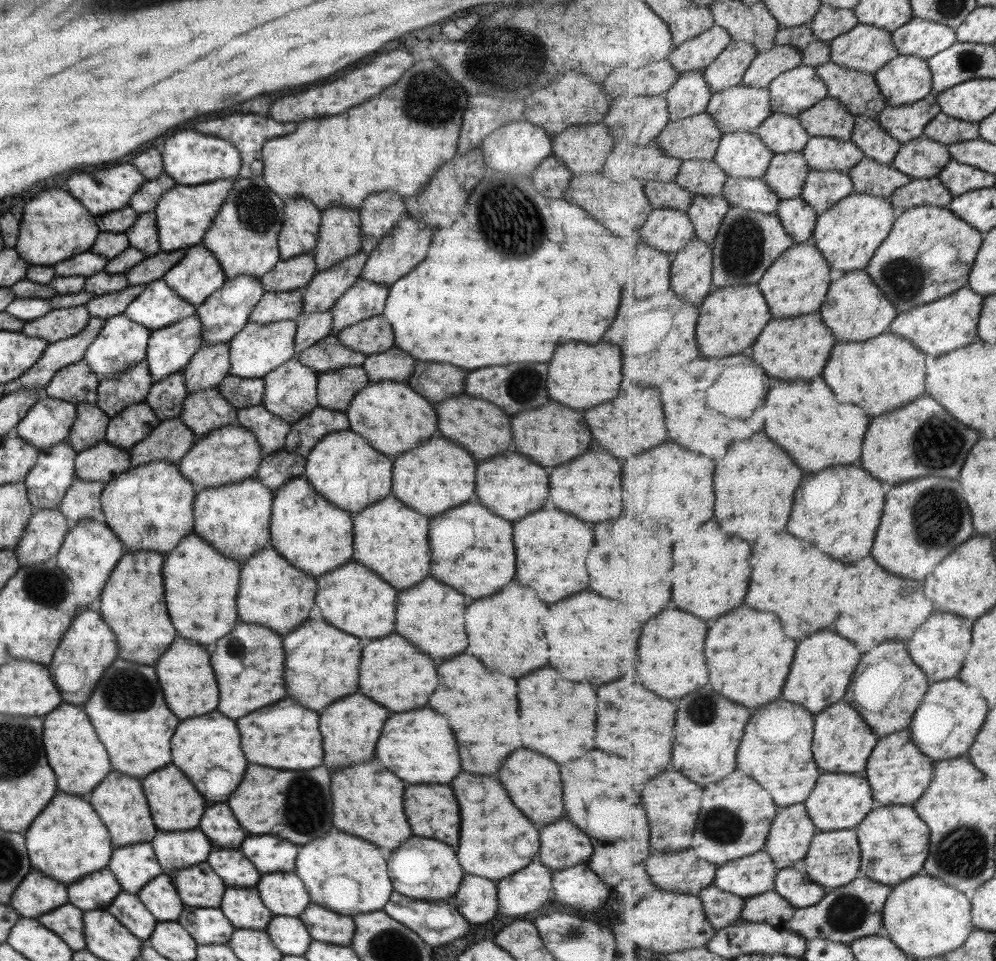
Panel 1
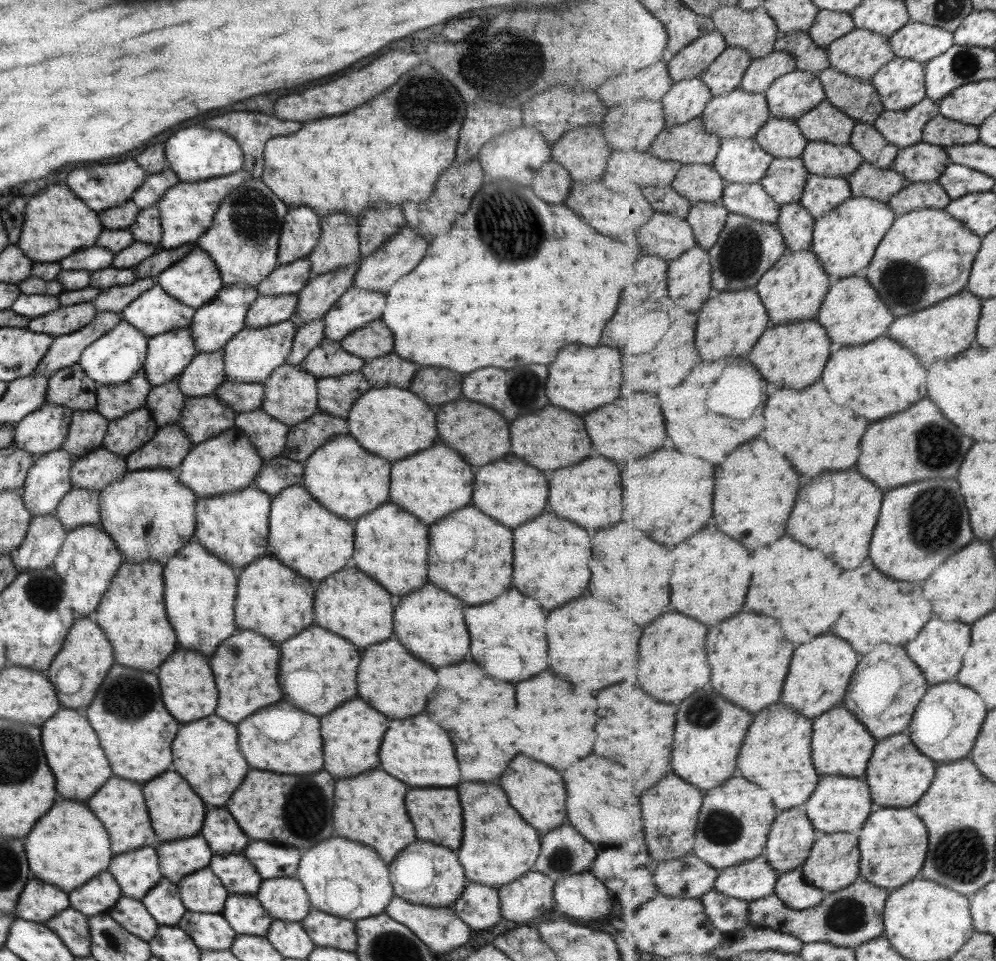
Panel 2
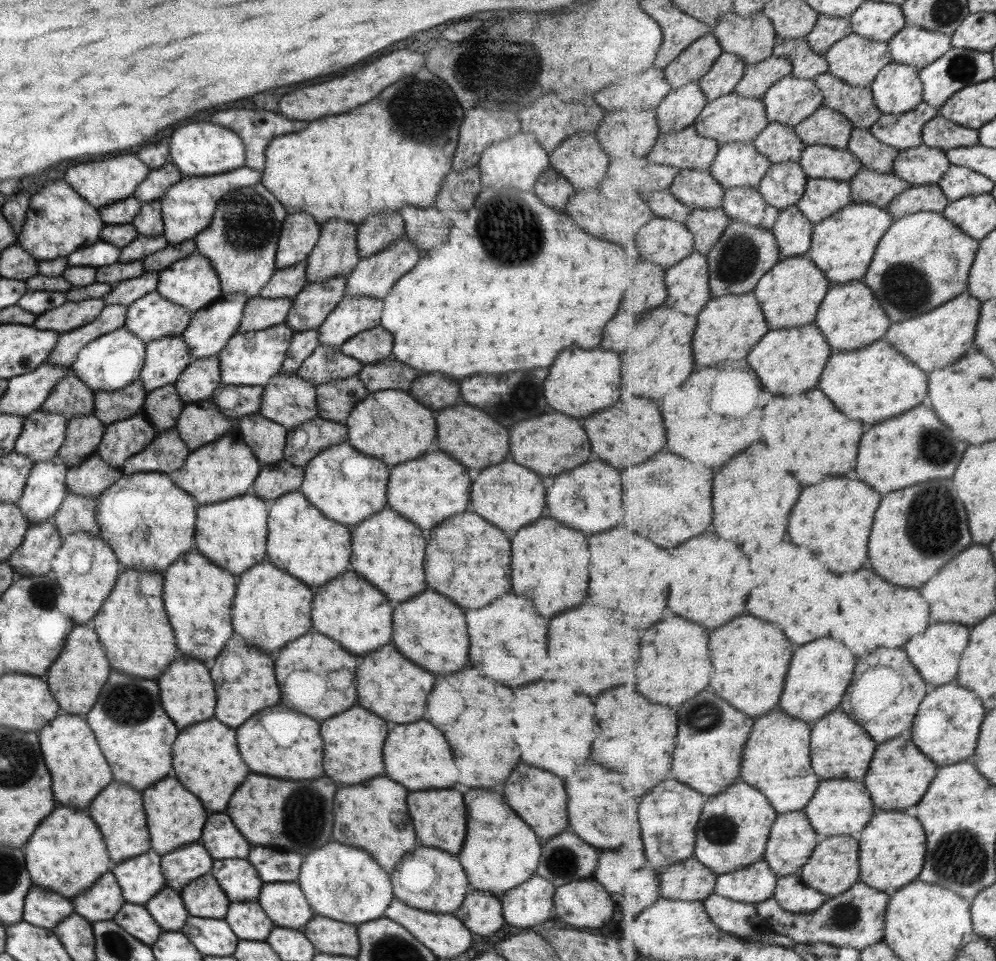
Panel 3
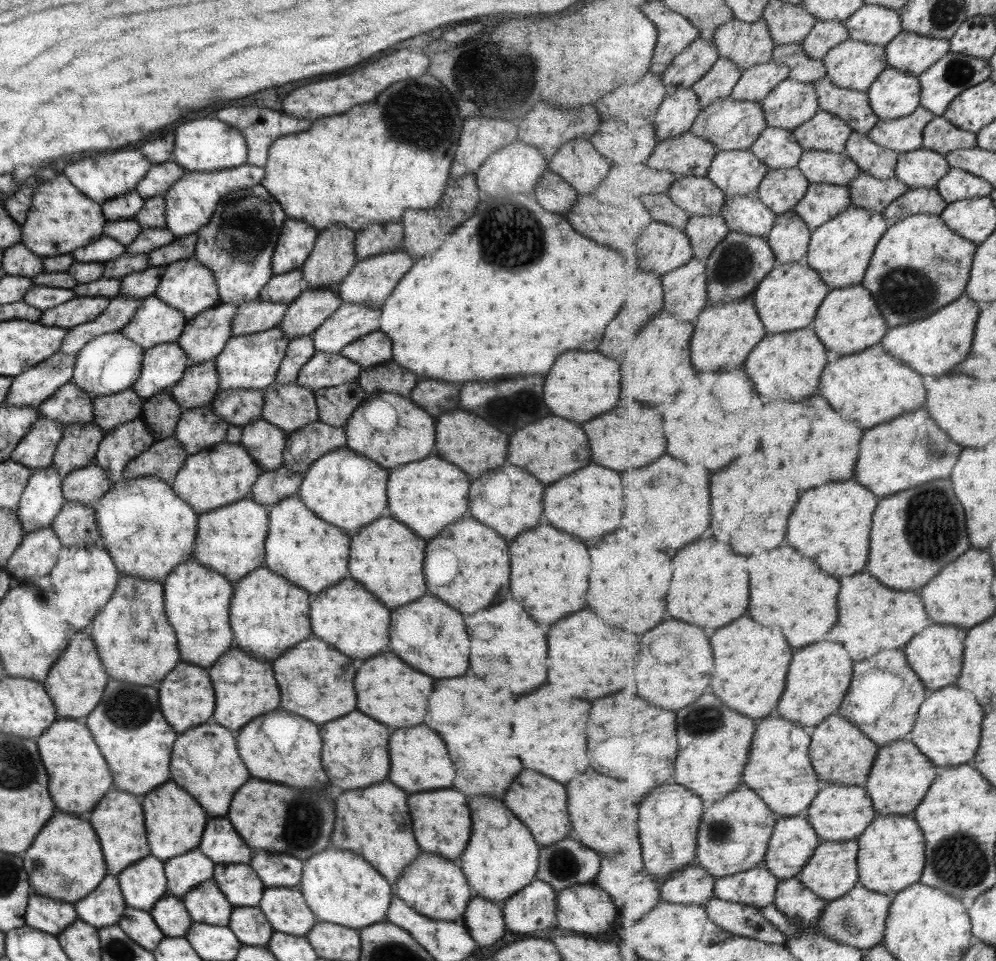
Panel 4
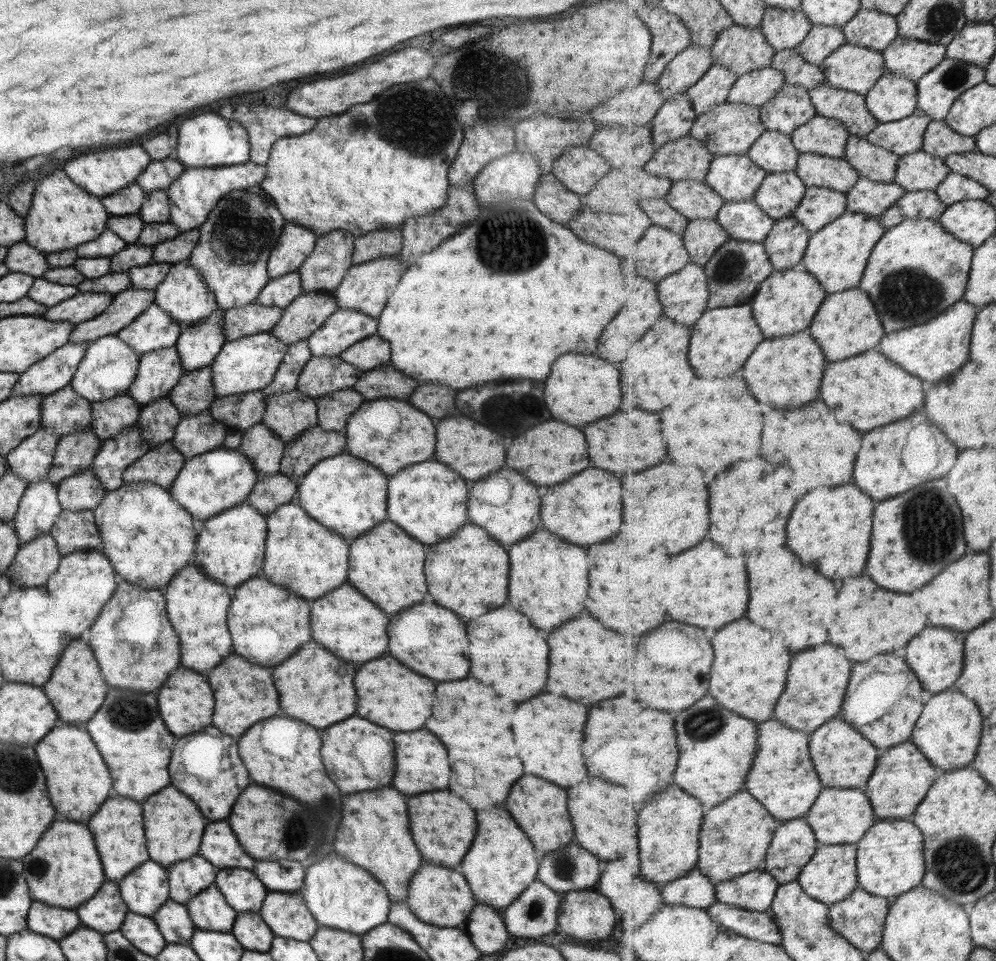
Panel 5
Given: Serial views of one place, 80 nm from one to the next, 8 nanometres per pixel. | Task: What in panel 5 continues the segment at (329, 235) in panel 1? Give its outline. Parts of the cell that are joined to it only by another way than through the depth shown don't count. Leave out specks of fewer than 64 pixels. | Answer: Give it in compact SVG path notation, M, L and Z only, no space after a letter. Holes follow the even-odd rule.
M329 232L316 237L314 249L296 270L303 292L330 293L339 286L351 264L354 237Z

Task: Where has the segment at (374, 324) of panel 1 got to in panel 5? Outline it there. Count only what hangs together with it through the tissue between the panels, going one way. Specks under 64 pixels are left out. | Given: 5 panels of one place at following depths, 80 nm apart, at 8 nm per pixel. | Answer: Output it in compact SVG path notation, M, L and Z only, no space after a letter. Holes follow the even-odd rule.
M372 334L345 349L338 356L357 371L365 372L373 368L388 365L390 362L390 348L388 342Z

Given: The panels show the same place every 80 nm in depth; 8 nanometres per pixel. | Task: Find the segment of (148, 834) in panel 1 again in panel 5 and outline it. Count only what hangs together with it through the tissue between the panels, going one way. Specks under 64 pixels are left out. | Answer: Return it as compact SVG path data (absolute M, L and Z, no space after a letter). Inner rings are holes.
M119 796L107 798L103 802L103 806L87 822L89 832L93 834L93 840L95 840L95 848L99 854L104 878L107 881L118 884L123 877L127 877L131 871L148 860L142 822L140 803L135 804L135 802L131 802L127 798L119 798Z

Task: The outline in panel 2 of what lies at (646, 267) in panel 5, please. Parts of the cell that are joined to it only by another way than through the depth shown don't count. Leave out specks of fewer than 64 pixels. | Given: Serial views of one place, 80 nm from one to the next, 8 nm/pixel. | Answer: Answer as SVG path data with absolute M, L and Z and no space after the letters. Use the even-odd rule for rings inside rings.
M655 211L652 219L638 232L641 252L671 262L698 244L694 227L678 215Z

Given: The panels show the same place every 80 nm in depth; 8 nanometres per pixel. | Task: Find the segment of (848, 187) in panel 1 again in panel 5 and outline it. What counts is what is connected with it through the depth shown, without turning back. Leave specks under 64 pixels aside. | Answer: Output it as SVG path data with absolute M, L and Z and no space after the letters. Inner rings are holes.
M811 186L792 216L802 222L811 234L815 234L847 212L847 207L847 192Z

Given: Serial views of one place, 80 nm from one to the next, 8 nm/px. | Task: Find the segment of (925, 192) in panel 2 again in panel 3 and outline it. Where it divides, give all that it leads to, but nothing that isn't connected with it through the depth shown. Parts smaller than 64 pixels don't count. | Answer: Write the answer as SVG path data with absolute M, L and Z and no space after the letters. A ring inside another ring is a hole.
M939 184L919 185L905 190L891 201L887 209L895 221L917 212L943 213L950 200Z

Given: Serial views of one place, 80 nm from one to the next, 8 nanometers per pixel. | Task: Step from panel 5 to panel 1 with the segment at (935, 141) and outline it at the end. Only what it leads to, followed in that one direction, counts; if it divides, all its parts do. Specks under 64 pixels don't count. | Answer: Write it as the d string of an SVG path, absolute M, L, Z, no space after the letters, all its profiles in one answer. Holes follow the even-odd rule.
M941 112L926 126L924 134L949 146L955 142L979 139L980 125Z

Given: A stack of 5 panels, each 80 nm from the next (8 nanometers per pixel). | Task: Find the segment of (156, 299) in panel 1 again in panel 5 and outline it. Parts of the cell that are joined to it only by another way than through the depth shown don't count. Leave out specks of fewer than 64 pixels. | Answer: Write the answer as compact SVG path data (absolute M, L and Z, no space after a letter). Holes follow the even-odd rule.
M150 304L131 324L117 332L117 337L140 357L147 352L174 346L181 330L166 312Z

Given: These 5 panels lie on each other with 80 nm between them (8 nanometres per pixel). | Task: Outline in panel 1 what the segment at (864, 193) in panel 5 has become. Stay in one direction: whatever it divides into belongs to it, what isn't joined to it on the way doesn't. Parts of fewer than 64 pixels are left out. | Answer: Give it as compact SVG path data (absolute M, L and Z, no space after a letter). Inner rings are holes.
M865 156L850 170L855 193L865 193L889 199L899 188L915 179L892 165Z

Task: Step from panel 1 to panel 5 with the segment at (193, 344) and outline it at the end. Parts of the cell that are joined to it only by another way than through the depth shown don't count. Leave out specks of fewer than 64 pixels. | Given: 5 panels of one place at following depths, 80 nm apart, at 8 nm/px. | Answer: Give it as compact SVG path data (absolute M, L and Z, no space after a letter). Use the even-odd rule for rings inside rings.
M174 346L142 354L138 364L126 394L139 406L167 398L183 375Z

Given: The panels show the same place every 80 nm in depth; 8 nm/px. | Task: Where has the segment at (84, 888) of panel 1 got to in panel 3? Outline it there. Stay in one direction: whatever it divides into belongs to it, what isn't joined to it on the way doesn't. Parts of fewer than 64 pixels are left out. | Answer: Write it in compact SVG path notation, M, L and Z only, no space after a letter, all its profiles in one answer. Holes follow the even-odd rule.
M108 871L101 875L85 893L70 899L73 913L89 925L99 921L112 921L124 903L115 878Z

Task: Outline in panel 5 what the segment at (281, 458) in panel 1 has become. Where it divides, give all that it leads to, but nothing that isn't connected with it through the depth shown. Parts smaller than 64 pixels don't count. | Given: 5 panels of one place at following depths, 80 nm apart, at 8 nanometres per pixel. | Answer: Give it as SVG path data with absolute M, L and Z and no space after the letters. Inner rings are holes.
M278 472L257 481L245 502L265 517L277 507L294 502L296 486L297 484Z

